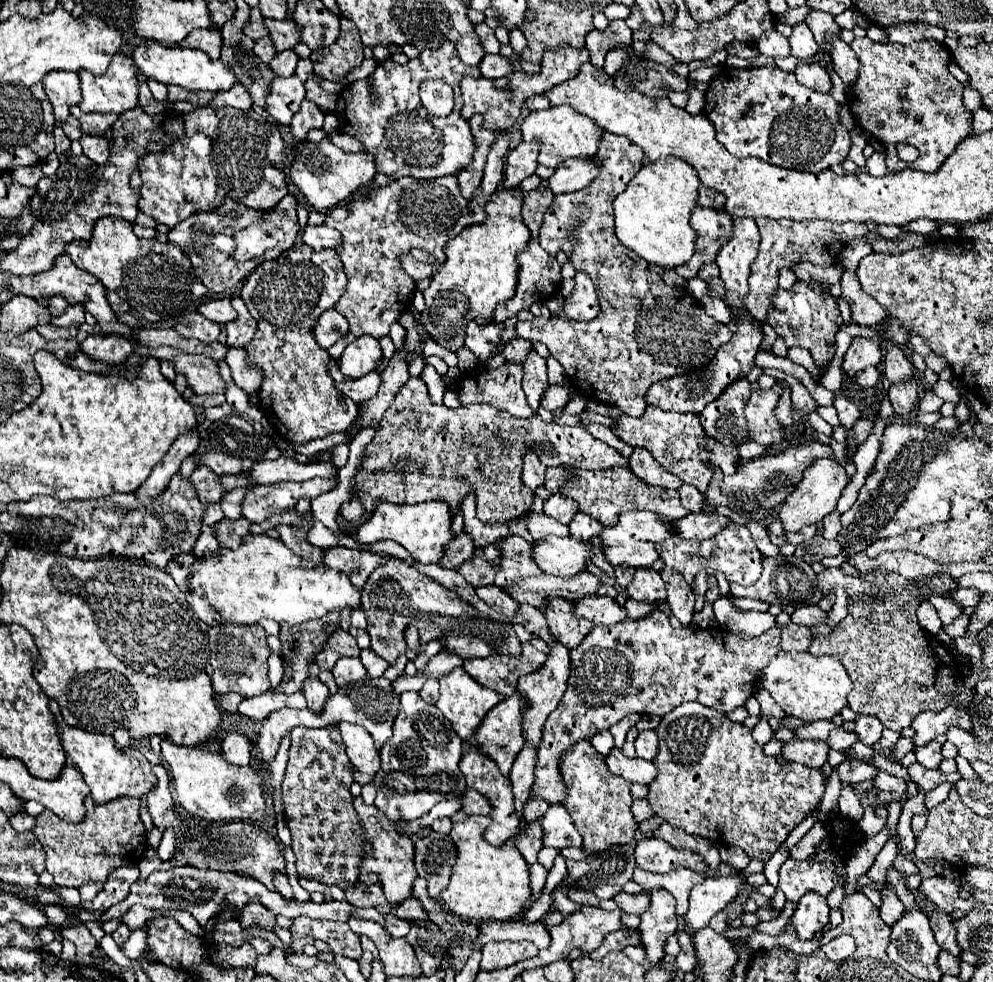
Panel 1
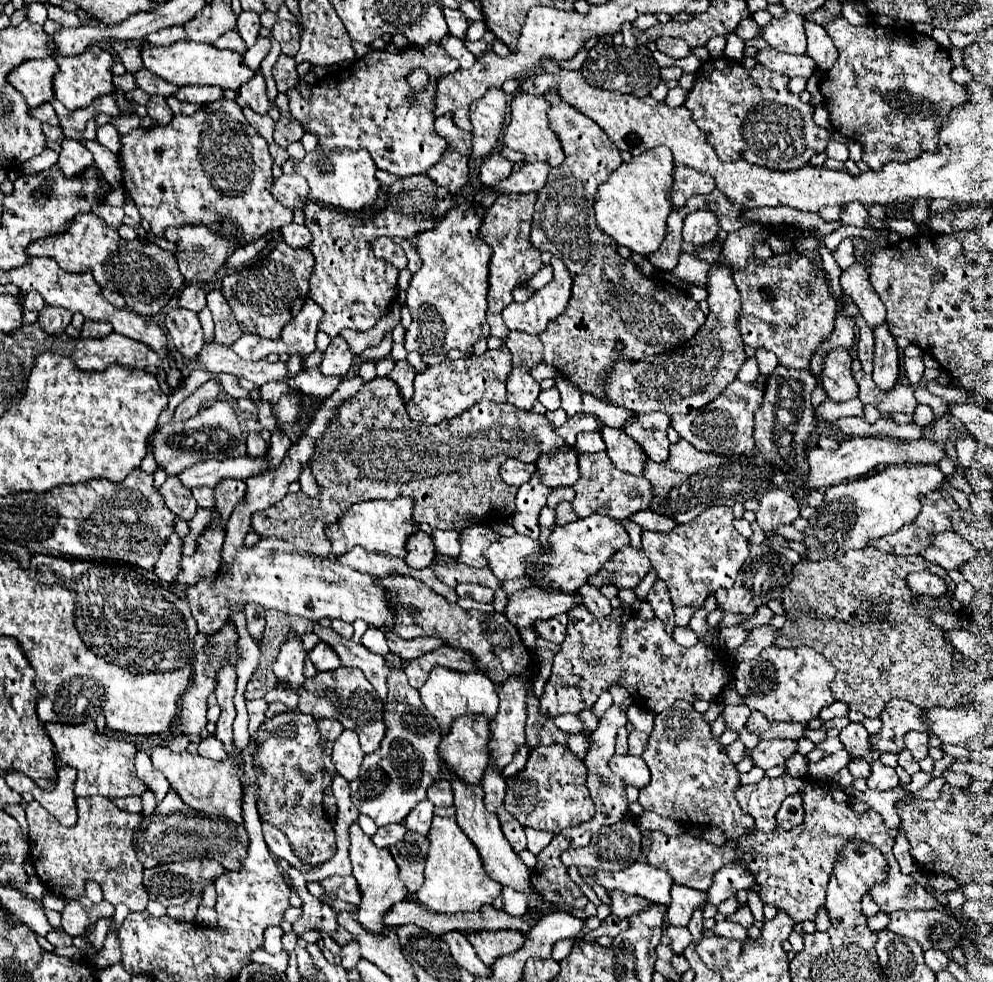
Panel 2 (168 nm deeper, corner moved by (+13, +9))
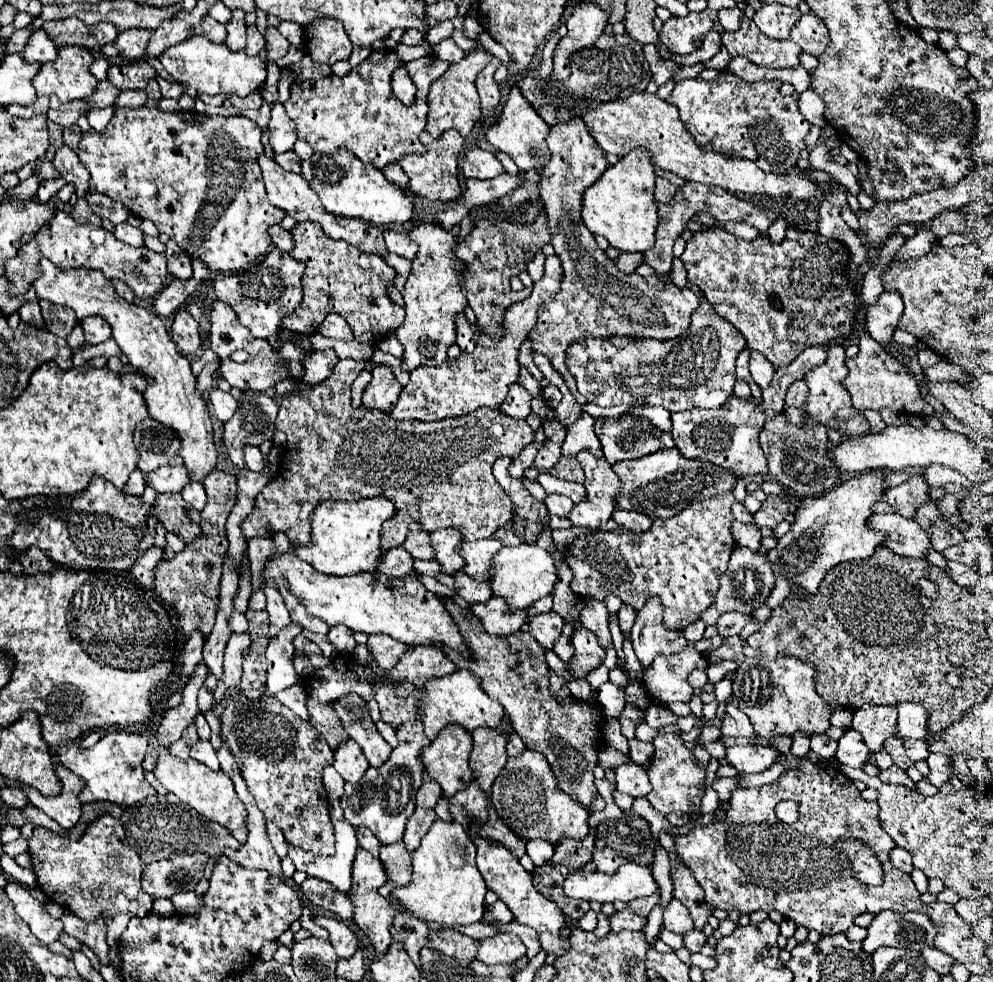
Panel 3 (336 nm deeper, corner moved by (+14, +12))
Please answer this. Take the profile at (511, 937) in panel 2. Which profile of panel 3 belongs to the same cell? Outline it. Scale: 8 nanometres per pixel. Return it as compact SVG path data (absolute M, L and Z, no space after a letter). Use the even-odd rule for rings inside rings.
M496 934L478 942L476 958L484 964L512 964L518 958L526 956L526 946L516 938L516 934Z

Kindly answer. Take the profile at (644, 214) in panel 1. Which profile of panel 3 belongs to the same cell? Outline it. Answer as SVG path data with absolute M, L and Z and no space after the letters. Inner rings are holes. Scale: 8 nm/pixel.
M636 148L610 166L582 196L582 220L592 234L604 236L622 252L646 252L654 246L658 206L654 200L656 168L648 150Z

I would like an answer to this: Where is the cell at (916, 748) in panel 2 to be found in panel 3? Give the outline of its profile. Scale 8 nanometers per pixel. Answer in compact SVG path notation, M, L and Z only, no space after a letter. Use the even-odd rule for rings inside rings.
M906 738L904 740L904 748L906 748L906 754L910 760L926 760L928 758L928 746L926 746L926 740L912 740L912 738Z

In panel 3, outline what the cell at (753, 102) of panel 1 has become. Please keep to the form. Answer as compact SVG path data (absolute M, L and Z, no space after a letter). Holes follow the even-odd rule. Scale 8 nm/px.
M724 70L714 80L678 82L666 100L678 106L680 118L696 144L752 160L764 172L784 174L796 168L812 124L800 114L792 96L778 92L780 86L780 80L744 82L740 76Z

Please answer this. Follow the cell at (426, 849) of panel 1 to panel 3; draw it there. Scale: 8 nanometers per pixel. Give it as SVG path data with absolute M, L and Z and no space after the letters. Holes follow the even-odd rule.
M404 842L384 844L380 848L380 860L388 870L388 882L380 888L382 896L390 896L394 888L406 886L412 880L412 852L406 850Z

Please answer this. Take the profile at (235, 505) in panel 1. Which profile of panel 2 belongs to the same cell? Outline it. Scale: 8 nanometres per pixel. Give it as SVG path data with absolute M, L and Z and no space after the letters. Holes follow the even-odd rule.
M195 487L195 489L191 489L191 493L199 507L203 507L203 509L213 507L213 489L211 487Z

